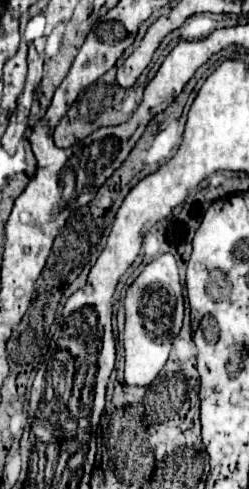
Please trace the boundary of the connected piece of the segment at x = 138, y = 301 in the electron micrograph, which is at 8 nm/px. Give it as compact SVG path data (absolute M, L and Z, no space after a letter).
M163 254L149 262L125 296L125 382L129 386L149 386L167 362L173 340L183 322L183 294L177 262L171 254Z

